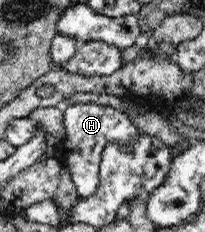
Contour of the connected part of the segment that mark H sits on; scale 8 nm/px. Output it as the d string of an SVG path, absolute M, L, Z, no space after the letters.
M95 103L68 105L64 109L63 125L65 137L56 145L53 157L58 158L68 167L71 179L77 188L78 197L81 199L95 195L99 187L101 153L105 145L107 143L127 145L127 141L135 141L137 135L142 133L125 112Z

